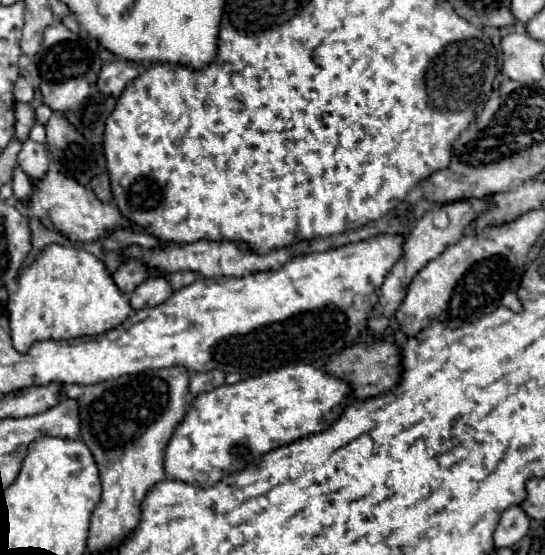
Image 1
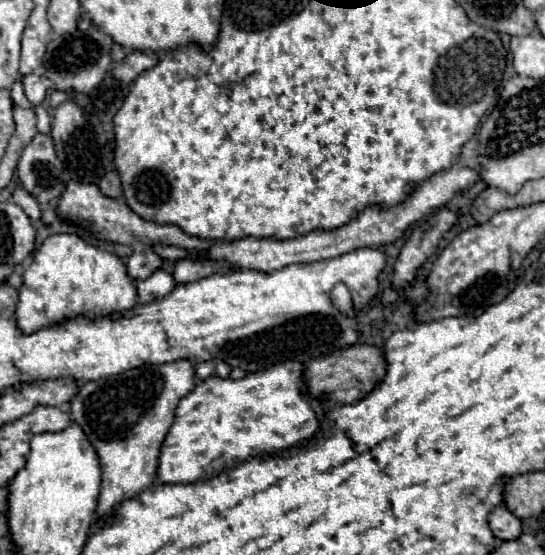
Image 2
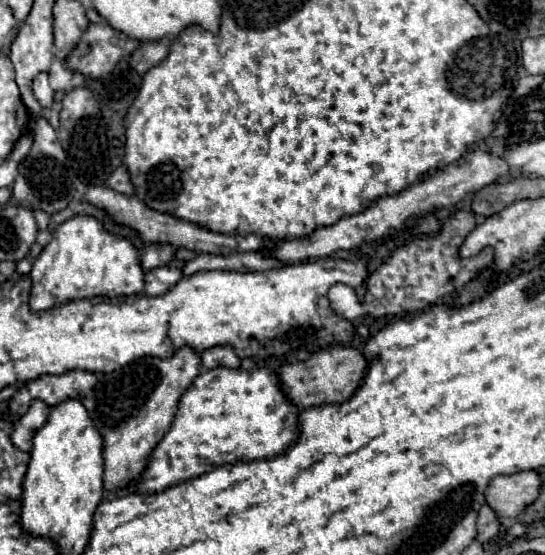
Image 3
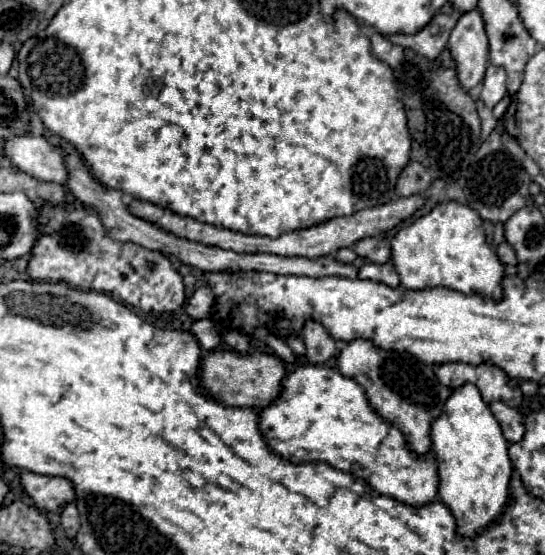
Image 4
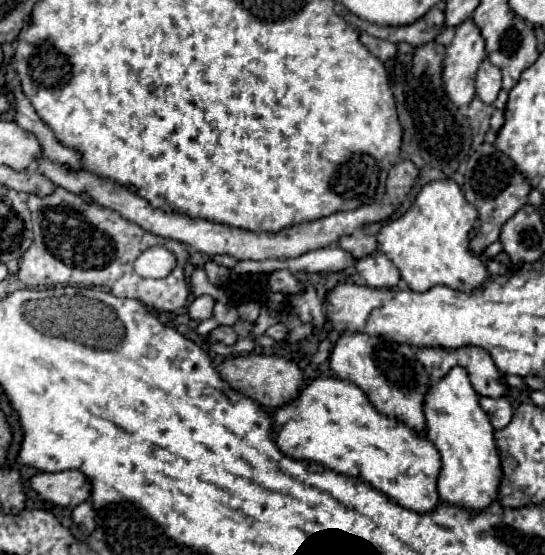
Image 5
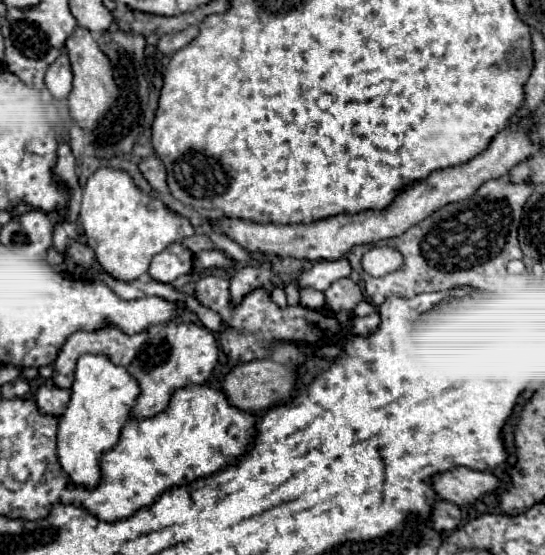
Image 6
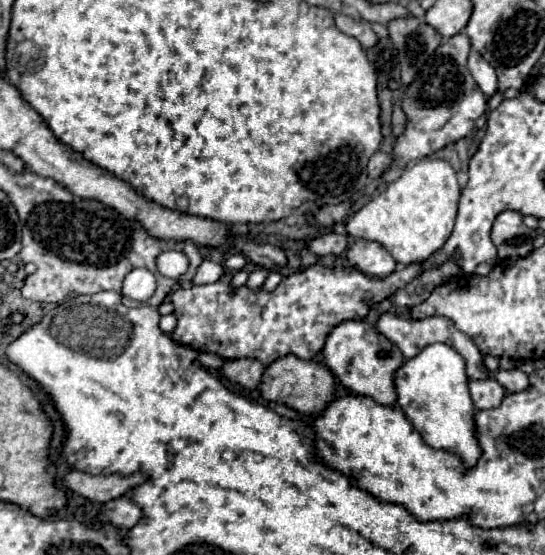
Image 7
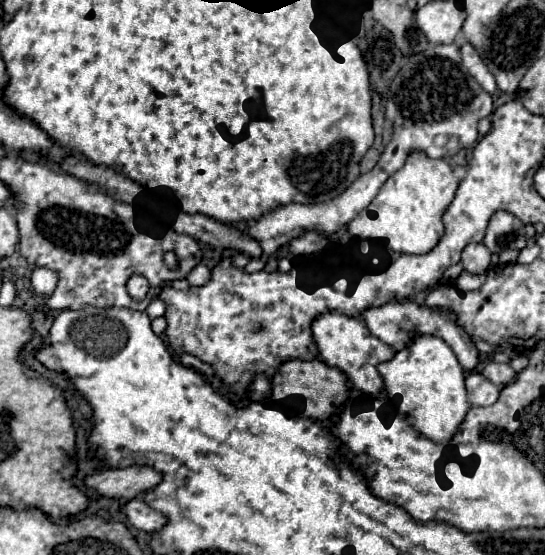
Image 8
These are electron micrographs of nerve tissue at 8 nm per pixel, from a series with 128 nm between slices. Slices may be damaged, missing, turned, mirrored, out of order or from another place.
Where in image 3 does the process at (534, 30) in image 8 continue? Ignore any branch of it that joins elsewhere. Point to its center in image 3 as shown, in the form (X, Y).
(32, 53)

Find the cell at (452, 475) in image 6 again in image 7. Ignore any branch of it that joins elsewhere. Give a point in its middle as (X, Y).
(102, 489)

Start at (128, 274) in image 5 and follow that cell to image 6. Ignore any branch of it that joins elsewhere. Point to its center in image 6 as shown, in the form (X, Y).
(469, 243)

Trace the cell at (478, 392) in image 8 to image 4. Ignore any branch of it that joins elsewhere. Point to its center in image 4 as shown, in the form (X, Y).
(510, 420)

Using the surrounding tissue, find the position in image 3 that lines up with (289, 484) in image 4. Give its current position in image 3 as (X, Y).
(255, 484)

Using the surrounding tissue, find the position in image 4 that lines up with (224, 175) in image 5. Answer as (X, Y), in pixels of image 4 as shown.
(224, 175)

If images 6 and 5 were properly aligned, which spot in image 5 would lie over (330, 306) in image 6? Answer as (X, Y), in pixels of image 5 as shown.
(214, 306)

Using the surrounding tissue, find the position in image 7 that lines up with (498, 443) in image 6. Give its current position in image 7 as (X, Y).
(46, 443)

